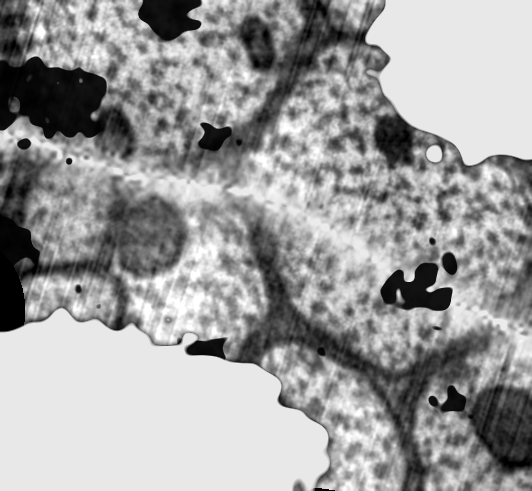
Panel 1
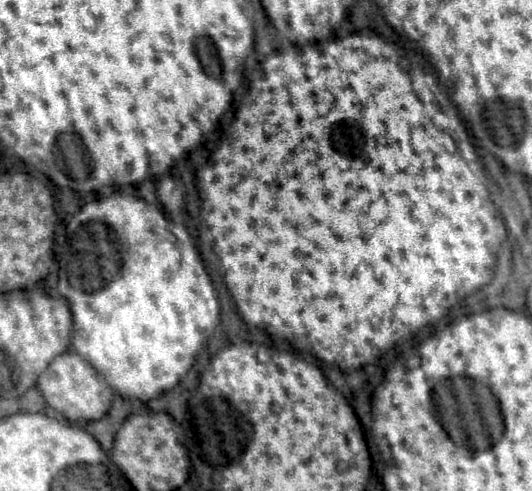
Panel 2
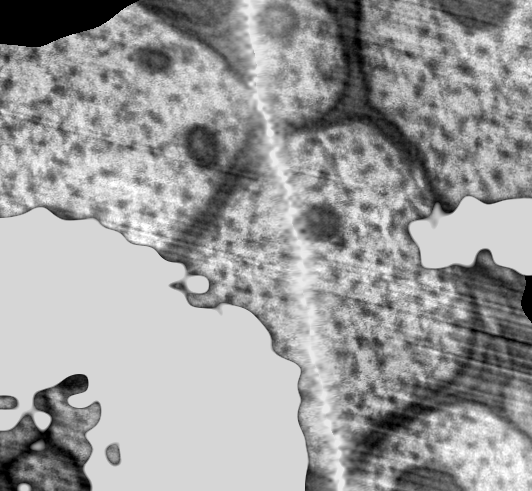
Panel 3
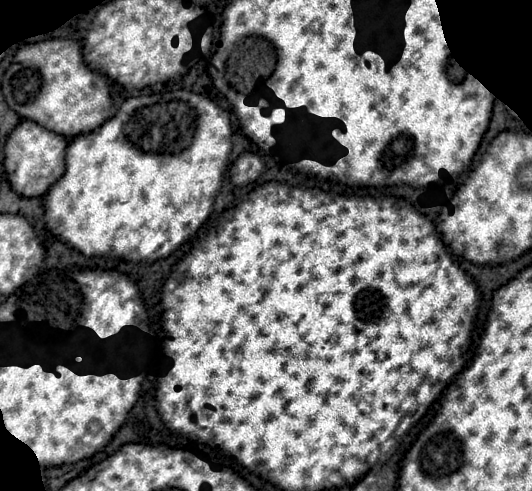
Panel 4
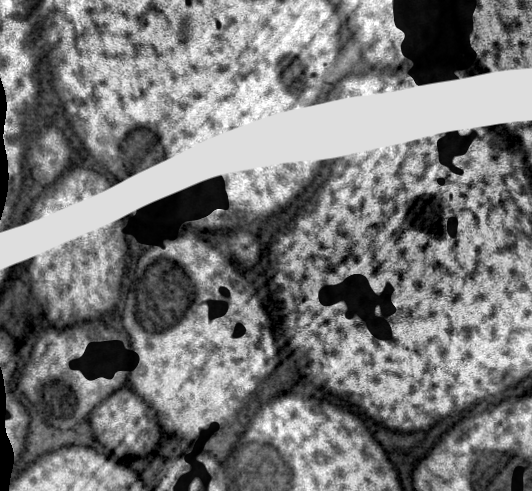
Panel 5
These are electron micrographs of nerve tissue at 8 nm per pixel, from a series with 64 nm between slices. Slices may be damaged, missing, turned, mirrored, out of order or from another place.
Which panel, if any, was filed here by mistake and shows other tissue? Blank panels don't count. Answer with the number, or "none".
none

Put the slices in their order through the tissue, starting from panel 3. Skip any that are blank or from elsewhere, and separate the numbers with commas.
3, 4, 5, 2, 1

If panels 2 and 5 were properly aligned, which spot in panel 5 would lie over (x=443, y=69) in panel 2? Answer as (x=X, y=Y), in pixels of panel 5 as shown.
(x=531, y=154)

